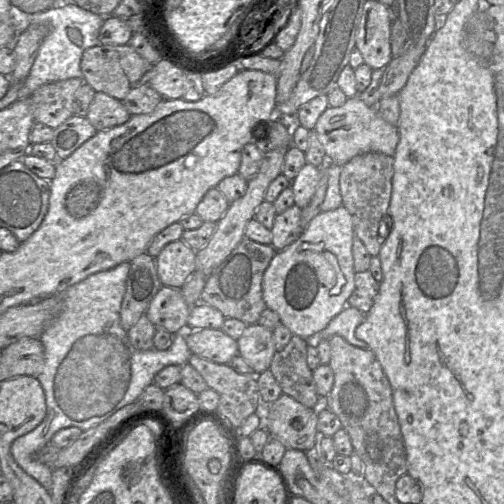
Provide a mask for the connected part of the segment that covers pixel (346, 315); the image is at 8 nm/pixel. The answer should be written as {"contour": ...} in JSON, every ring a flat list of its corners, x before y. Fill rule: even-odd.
{"contour":[[347,305,338,315,336,315,315,339,305,339,309,345,317,347,318,341,330,339,334,335,343,337,348,343,361,348,369,349,368,345,358,339,355,334,356,328,364,321,364,313,357,308]]}

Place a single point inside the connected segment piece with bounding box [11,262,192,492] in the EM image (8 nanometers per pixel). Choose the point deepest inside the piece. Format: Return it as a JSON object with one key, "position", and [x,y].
{"position":[91,370]}

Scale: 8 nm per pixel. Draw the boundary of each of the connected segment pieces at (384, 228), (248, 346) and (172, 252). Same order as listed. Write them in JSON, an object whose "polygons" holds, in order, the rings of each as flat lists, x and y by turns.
{"polygons":[[[368,152,353,157,342,166,339,187,343,206,353,220,353,229,371,256,378,256,392,228,389,202,392,192,394,158,382,153]],[[260,324,247,325,242,336,237,340,238,354,259,375,270,368,274,354,273,332]],[[181,239,165,245,155,259,163,286,181,289,196,270,196,251]]]}

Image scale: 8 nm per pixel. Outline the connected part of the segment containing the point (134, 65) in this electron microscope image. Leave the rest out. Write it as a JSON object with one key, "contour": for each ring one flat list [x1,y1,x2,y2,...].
{"contour":[[98,44,86,49,81,58,80,68,84,83,90,85,95,92,105,93,122,101,129,91,137,86,143,76,155,64,150,64,130,45]]}

